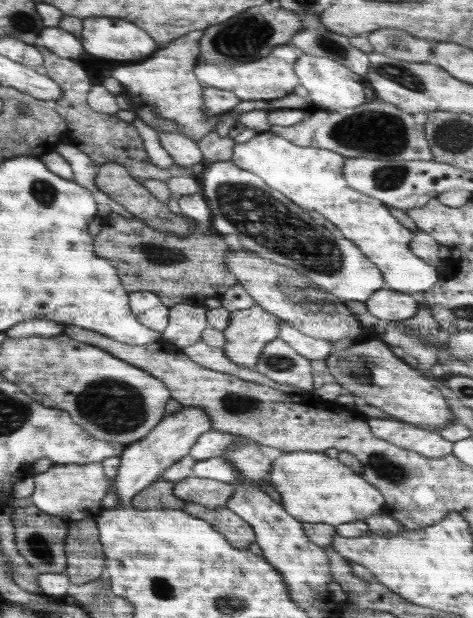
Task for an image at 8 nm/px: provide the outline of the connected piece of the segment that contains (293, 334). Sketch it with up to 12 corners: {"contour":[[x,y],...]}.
{"contour":[[288,322],[278,338],[309,360],[326,359],[331,341],[310,337]]}

